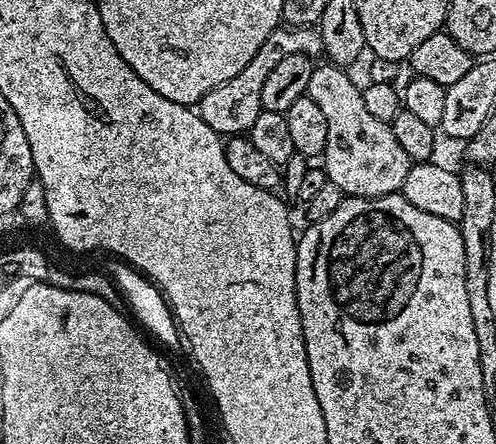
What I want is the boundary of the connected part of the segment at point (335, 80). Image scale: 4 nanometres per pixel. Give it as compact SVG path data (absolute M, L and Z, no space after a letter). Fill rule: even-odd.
M330 63L315 65L313 75L309 75L309 87L306 96L313 99L325 114L325 123L329 123L329 139L325 143L325 151L321 158L322 168L325 170L328 182L336 185L347 197L384 197L390 193L400 192L405 183L405 175L409 175L413 160L405 153L400 143L394 138L388 122L376 119L365 108L363 90L350 77L346 68Z

